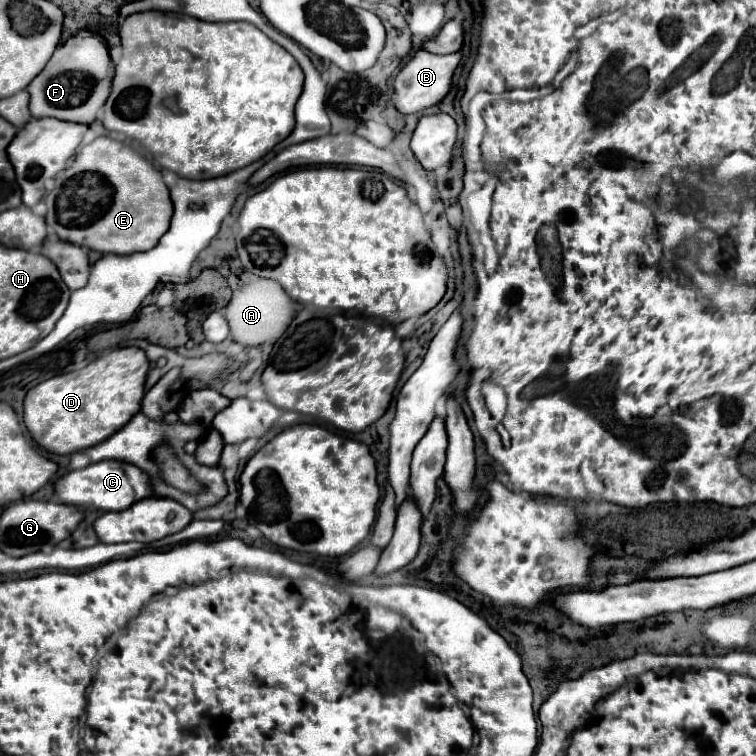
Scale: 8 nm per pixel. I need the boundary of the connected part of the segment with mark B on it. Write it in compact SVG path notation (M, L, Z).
M418 50L414 58L408 60L408 64L396 74L394 78L394 104L400 112L412 114L412 112L424 112L430 106L440 104L448 90L452 88L452 78L462 60L462 52L454 54L432 54L426 50Z

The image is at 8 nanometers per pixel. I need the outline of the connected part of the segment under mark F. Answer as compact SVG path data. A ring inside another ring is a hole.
M82 30L56 48L46 68L26 88L30 92L30 112L34 118L52 116L60 120L90 124L108 100L112 78L114 62L110 58L108 44L102 36L90 30Z

